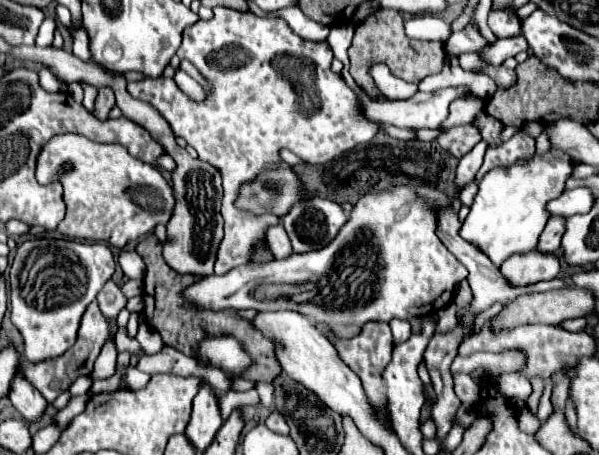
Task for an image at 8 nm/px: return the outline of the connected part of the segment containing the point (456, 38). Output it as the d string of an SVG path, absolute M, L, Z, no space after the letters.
M469 24L463 32L454 32L445 43L447 52L463 54L463 52L481 52L489 42L479 32L477 24Z

